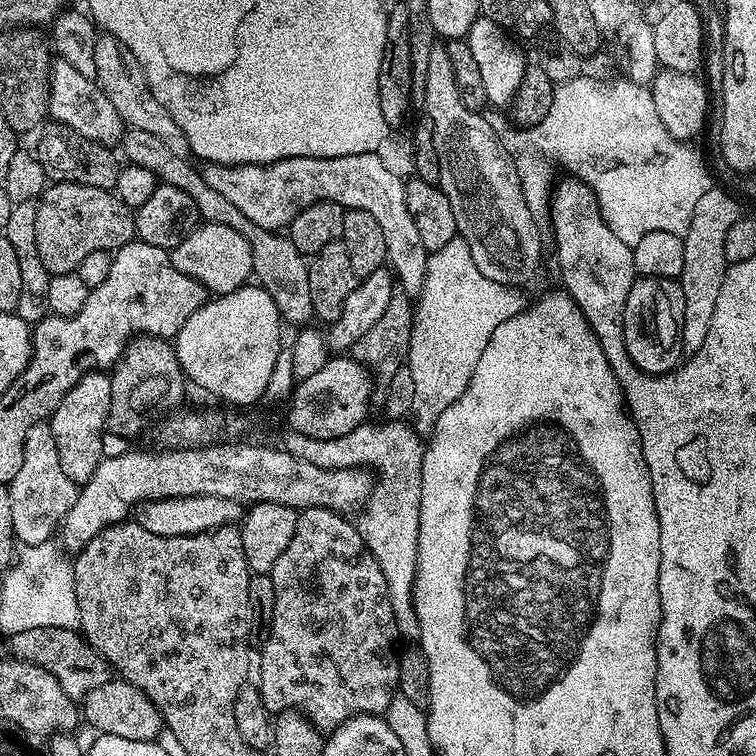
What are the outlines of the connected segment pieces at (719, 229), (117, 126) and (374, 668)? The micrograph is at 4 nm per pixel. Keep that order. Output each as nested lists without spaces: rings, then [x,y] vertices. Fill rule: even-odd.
[[[709,186],[706,194],[694,206],[694,214],[690,218],[690,226],[682,234],[686,258],[682,265],[682,274],[678,278],[684,313],[680,327],[680,347],[685,353],[691,354],[706,342],[706,333],[710,330],[710,321],[714,319],[714,305],[718,303],[718,293],[722,290],[724,275],[728,269],[726,258],[726,233],[734,222],[742,218],[740,204],[732,192],[720,186]]]
[[[56,58],[51,61],[48,74],[48,116],[57,124],[65,124],[70,130],[82,134],[99,144],[115,145],[123,137],[126,126],[118,118],[118,110],[106,94],[96,85],[95,79],[86,74],[78,74],[70,62]]]
[[[329,508],[303,509],[297,515],[290,546],[282,550],[270,575],[274,582],[272,629],[260,652],[258,679],[266,712],[302,712],[321,733],[331,734],[351,716],[378,716],[386,711],[398,692],[400,658],[396,648],[396,619],[382,566],[370,554],[355,523],[347,515],[331,512]]]

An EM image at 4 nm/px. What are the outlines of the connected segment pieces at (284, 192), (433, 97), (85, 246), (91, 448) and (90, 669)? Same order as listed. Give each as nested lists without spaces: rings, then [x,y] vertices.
[[[375,152],[366,154],[346,154],[338,158],[286,158],[273,164],[211,164],[201,167],[201,172],[207,183],[213,187],[222,197],[229,199],[241,210],[242,214],[250,222],[257,223],[271,232],[280,232],[287,229],[292,220],[306,206],[310,206],[319,200],[329,200],[340,204],[345,210],[357,208],[374,214],[378,221],[378,227],[382,229],[382,235],[386,242],[387,263],[390,265],[395,279],[405,293],[419,293],[424,284],[424,275],[428,265],[429,252],[426,246],[422,246],[422,238],[418,234],[418,226],[414,226],[414,218],[410,218],[410,209],[406,206],[406,194],[404,193],[405,181],[383,160],[383,155]]]
[[[447,47],[430,50],[422,103],[423,115],[430,118],[434,130],[440,189],[450,198],[456,231],[459,239],[470,246],[474,266],[478,266],[490,282],[509,286],[530,283],[540,268],[538,221],[530,214],[530,206],[526,206],[526,194],[518,178],[513,153],[504,149],[487,115],[470,110],[470,106],[462,102]]]
[[[52,182],[45,187],[38,197],[36,217],[34,218],[34,238],[36,253],[40,259],[39,267],[45,268],[45,273],[57,276],[79,269],[82,258],[94,250],[115,250],[123,244],[129,244],[136,236],[135,215],[133,209],[126,206],[116,196],[115,191],[81,184],[62,184]]]
[[[107,371],[88,372],[52,411],[50,427],[54,434],[54,446],[58,446],[58,462],[62,462],[66,478],[73,480],[77,486],[83,486],[90,479],[104,456],[111,385],[112,377]]]
[[[40,628],[25,630],[10,637],[11,651],[21,660],[46,668],[70,697],[83,698],[90,690],[102,686],[110,679],[110,665],[103,656],[93,650],[79,631],[64,628]]]

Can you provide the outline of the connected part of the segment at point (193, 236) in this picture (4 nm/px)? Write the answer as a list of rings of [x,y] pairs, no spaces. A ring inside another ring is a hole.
[[[200,222],[178,242],[170,255],[182,274],[202,282],[202,286],[216,296],[230,294],[253,279],[254,254],[250,250],[250,242],[230,226]]]

